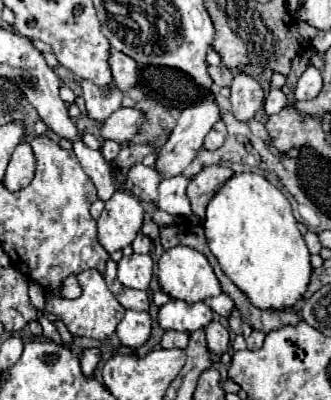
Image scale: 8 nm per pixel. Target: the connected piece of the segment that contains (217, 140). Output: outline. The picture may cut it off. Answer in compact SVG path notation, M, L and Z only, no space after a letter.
M218 121L218 123L210 129L210 133L206 135L206 139L204 139L204 147L210 149L210 151L216 151L218 147L222 147L224 139L226 139L226 125L224 125L222 121Z

